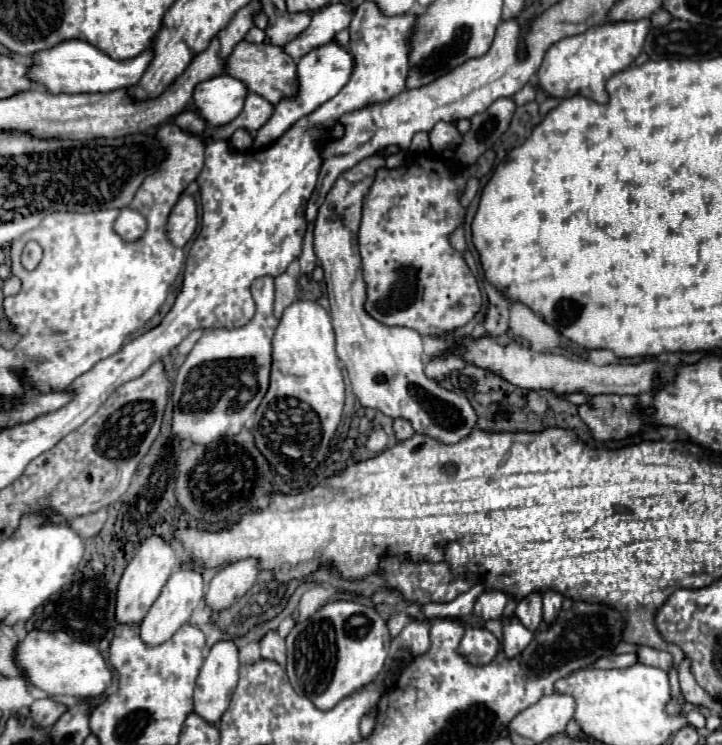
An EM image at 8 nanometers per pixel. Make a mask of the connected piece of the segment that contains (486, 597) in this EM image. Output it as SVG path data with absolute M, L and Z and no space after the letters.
M489 590L489 592L481 594L479 600L475 602L473 614L481 616L483 620L499 618L503 614L503 608L505 608L507 600L509 600L507 592L503 592L503 590Z

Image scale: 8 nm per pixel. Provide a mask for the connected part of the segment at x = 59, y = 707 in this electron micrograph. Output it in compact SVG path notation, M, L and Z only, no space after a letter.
M39 698L31 704L29 716L35 726L47 728L47 726L53 726L55 720L59 720L59 716L63 716L63 712L67 712L67 708L69 708L67 704L57 702L53 698Z

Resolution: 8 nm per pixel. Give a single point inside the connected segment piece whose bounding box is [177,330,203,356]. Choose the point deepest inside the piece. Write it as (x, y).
(184, 348)

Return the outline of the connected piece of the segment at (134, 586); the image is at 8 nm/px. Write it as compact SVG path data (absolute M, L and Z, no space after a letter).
M153 534L149 536L141 548L137 550L135 558L127 564L123 578L119 582L119 590L117 590L117 622L121 624L139 624L143 620L143 616L149 612L151 604L157 600L161 588L165 586L167 578L171 576L171 572L177 568L177 554L175 550L165 542L165 538Z

